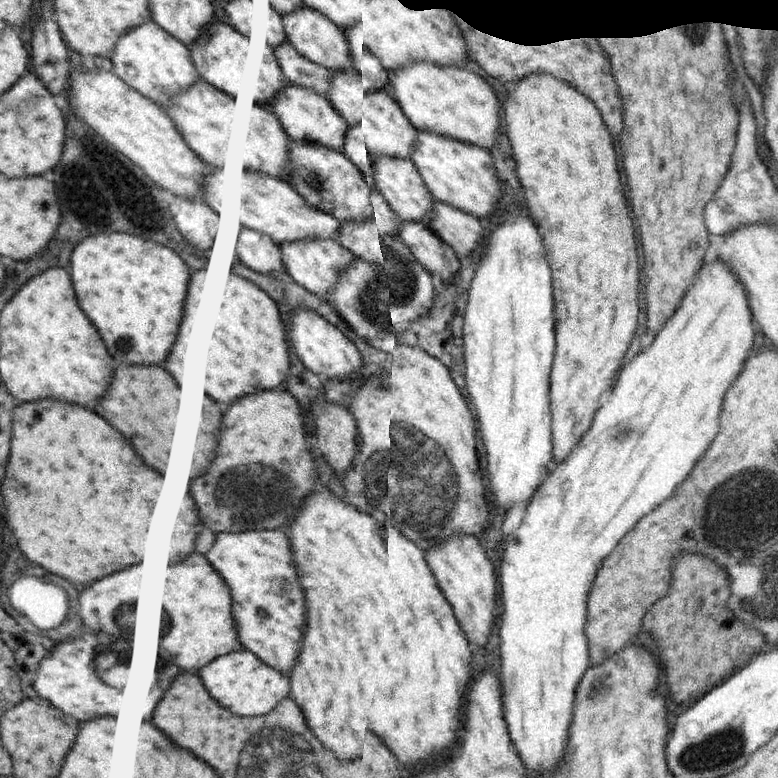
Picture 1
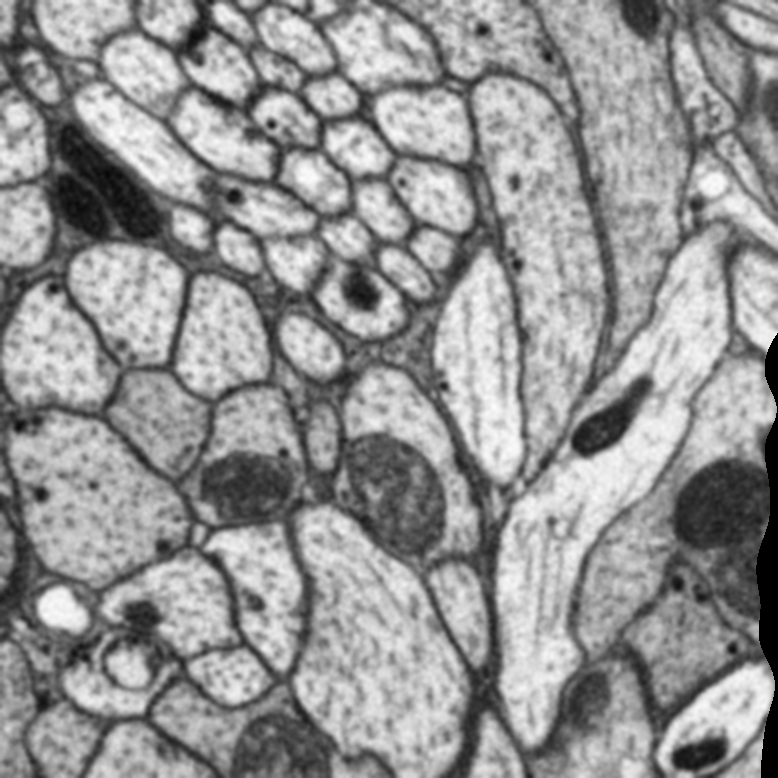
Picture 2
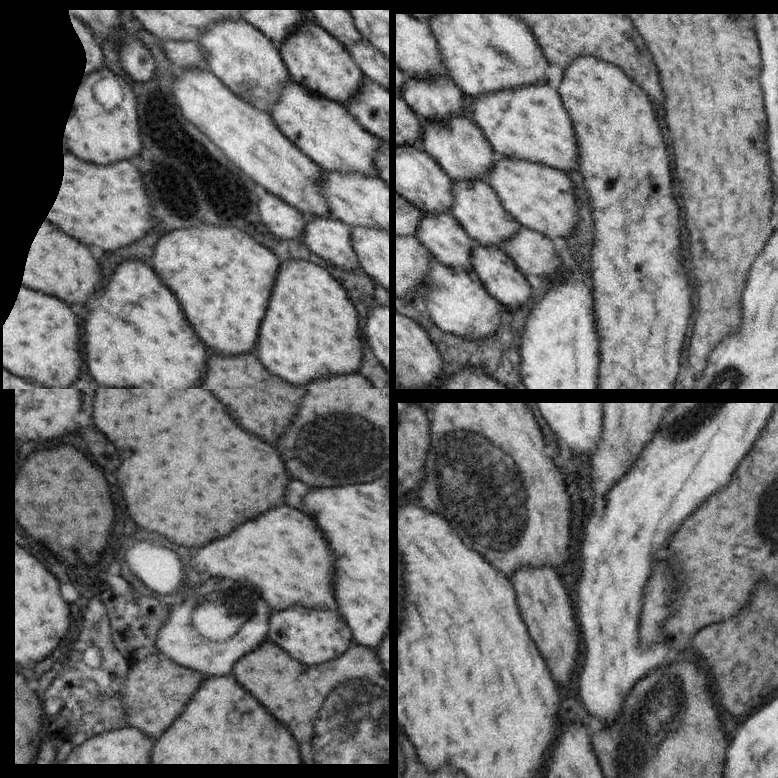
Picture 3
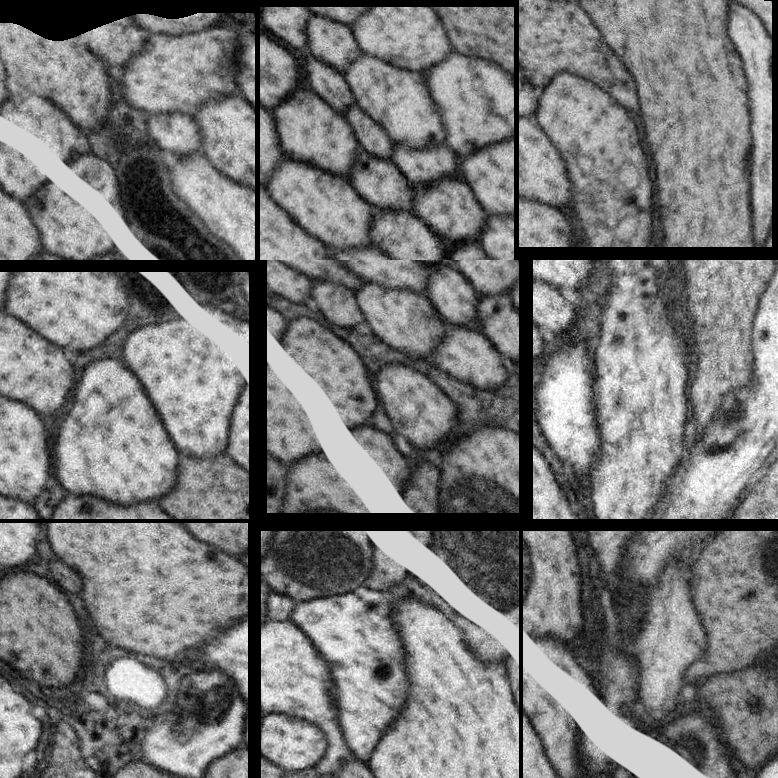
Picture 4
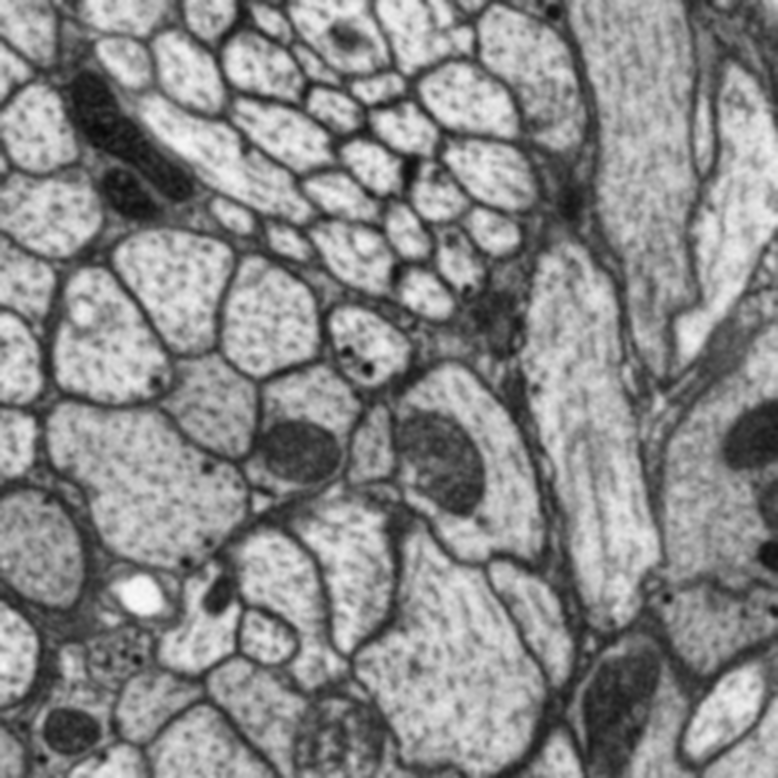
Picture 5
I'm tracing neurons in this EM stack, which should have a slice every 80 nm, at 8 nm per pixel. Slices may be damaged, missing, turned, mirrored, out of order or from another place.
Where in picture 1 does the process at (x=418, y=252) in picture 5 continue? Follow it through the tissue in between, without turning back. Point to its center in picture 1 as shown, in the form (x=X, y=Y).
(x=369, y=242)

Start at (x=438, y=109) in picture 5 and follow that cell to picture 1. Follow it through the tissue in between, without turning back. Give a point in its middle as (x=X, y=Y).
(x=447, y=101)

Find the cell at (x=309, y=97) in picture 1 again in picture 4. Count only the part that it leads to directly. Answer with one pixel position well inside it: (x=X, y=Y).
(x=378, y=180)

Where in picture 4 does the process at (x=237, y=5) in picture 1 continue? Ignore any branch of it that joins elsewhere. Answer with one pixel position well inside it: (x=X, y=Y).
(x=331, y=85)

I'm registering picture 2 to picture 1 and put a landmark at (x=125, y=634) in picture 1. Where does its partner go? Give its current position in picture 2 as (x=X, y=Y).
(x=135, y=633)

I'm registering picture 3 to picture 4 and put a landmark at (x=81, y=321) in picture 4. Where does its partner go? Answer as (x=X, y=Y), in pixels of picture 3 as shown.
(x=117, y=227)

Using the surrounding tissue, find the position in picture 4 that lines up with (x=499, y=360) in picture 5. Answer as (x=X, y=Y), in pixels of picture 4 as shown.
(x=562, y=446)

